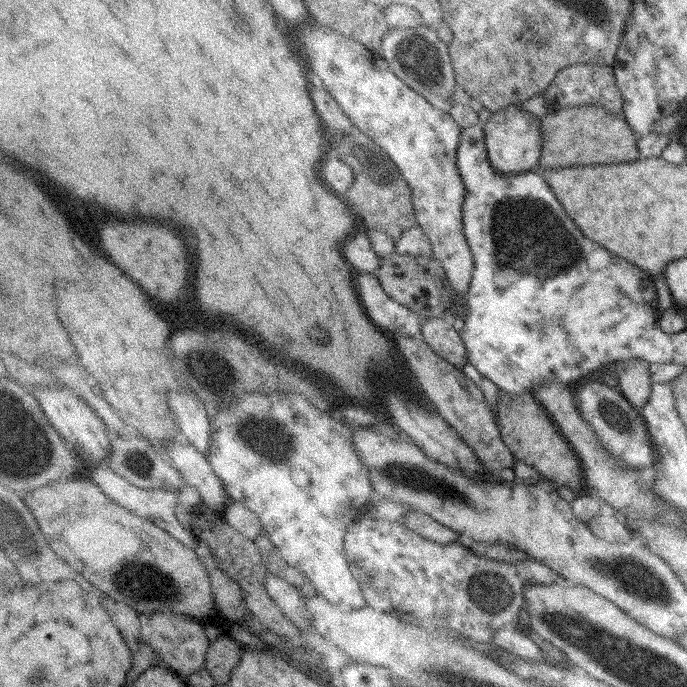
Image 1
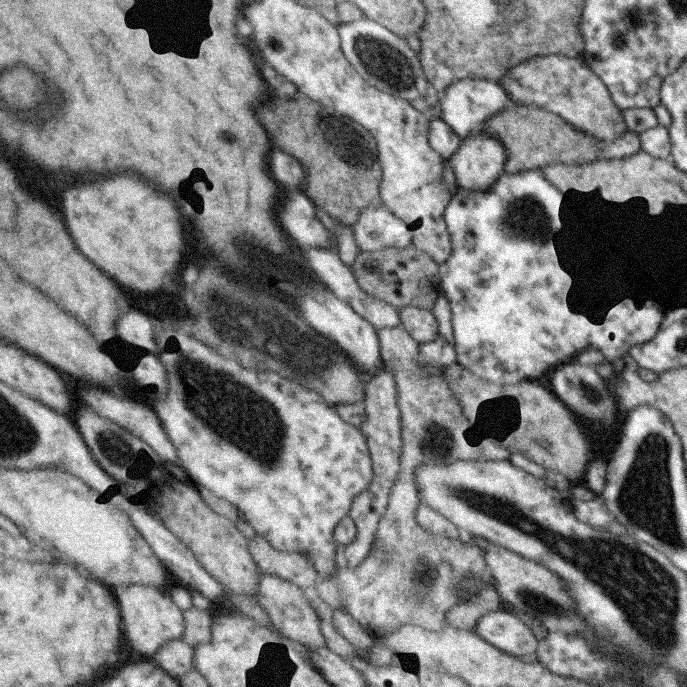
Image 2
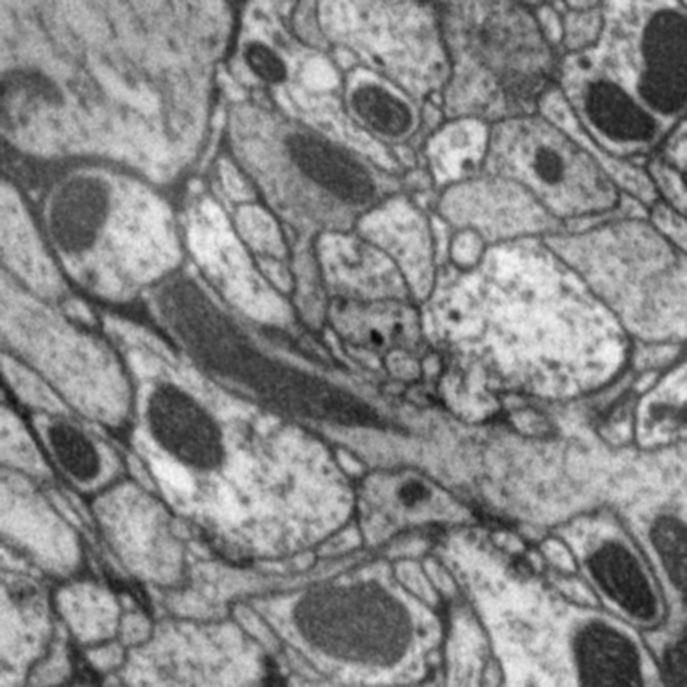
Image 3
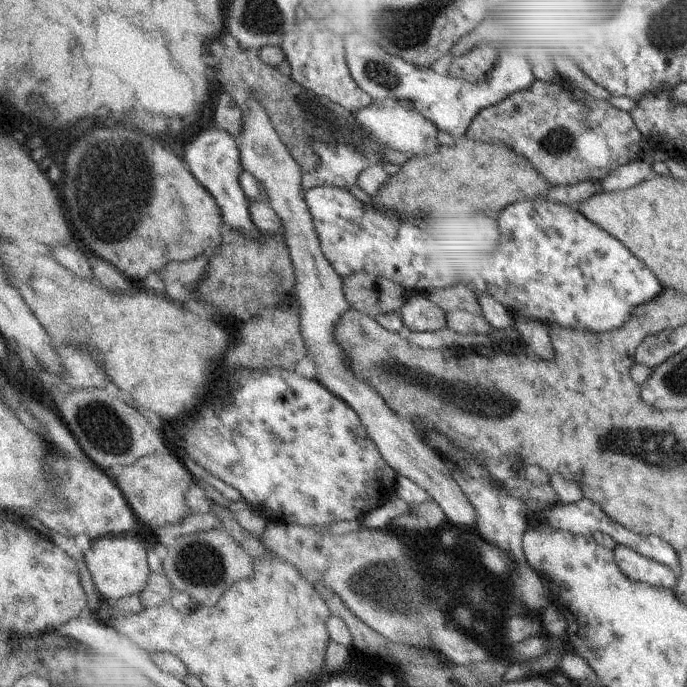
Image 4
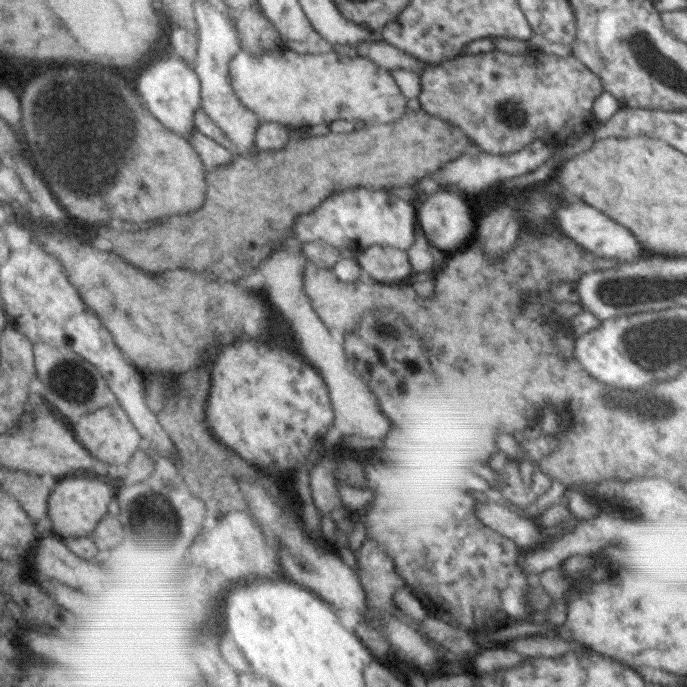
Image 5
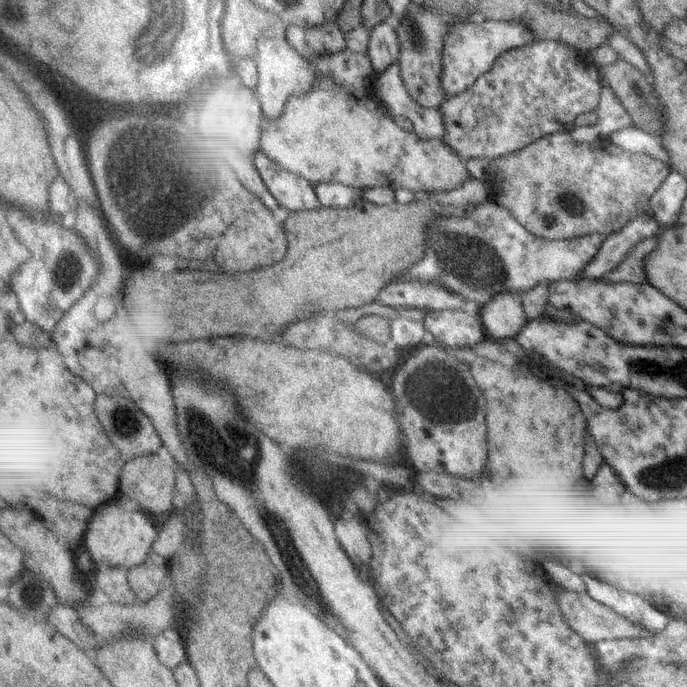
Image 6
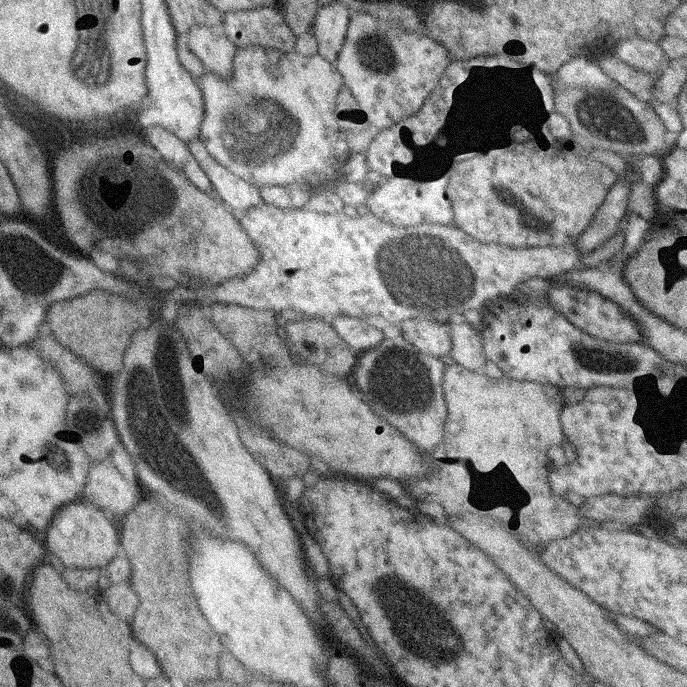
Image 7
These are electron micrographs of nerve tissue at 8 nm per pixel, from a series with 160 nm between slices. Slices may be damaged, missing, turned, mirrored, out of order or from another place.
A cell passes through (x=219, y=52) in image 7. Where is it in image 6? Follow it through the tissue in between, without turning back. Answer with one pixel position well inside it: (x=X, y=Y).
(x=283, y=74)

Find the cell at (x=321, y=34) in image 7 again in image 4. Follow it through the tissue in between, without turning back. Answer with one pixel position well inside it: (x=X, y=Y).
(x=453, y=104)

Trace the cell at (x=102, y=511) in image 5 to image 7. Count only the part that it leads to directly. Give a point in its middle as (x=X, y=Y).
(x=81, y=536)

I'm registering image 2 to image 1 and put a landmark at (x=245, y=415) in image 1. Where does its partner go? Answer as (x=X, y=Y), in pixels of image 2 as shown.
(x=227, y=406)

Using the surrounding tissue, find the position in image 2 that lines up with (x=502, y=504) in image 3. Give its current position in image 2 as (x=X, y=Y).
(x=536, y=451)

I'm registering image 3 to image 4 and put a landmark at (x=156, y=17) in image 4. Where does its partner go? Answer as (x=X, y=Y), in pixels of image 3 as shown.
(x=152, y=36)

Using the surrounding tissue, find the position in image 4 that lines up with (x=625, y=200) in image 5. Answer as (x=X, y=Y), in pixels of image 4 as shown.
(x=664, y=246)

